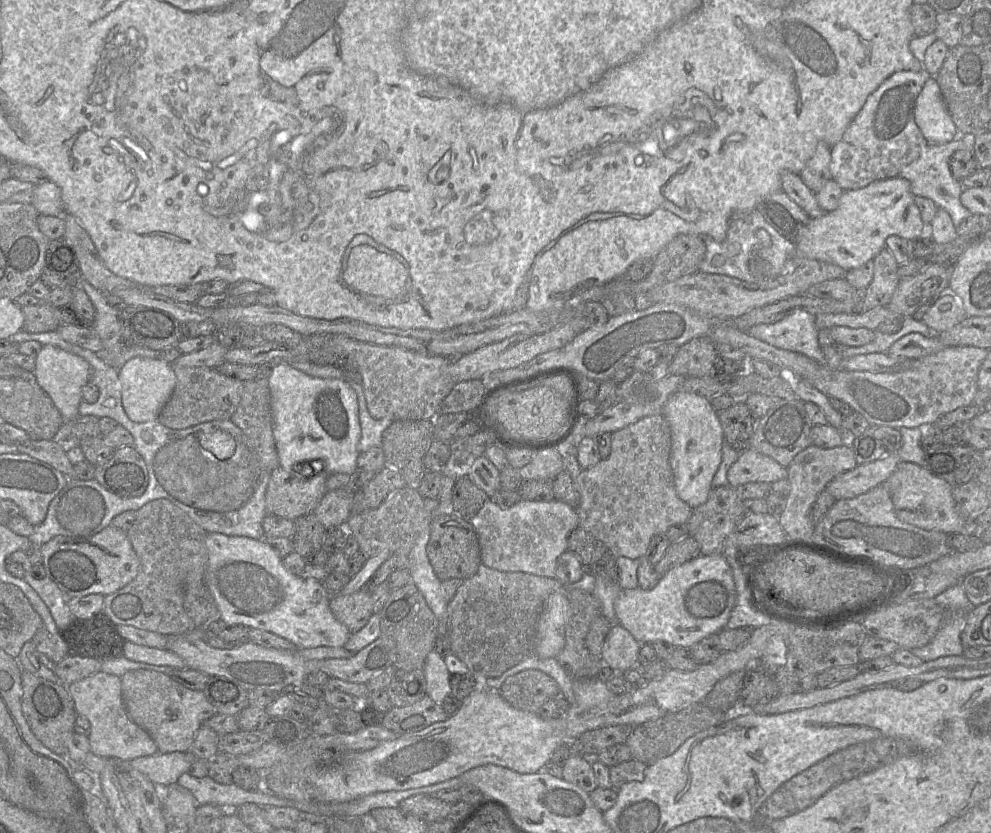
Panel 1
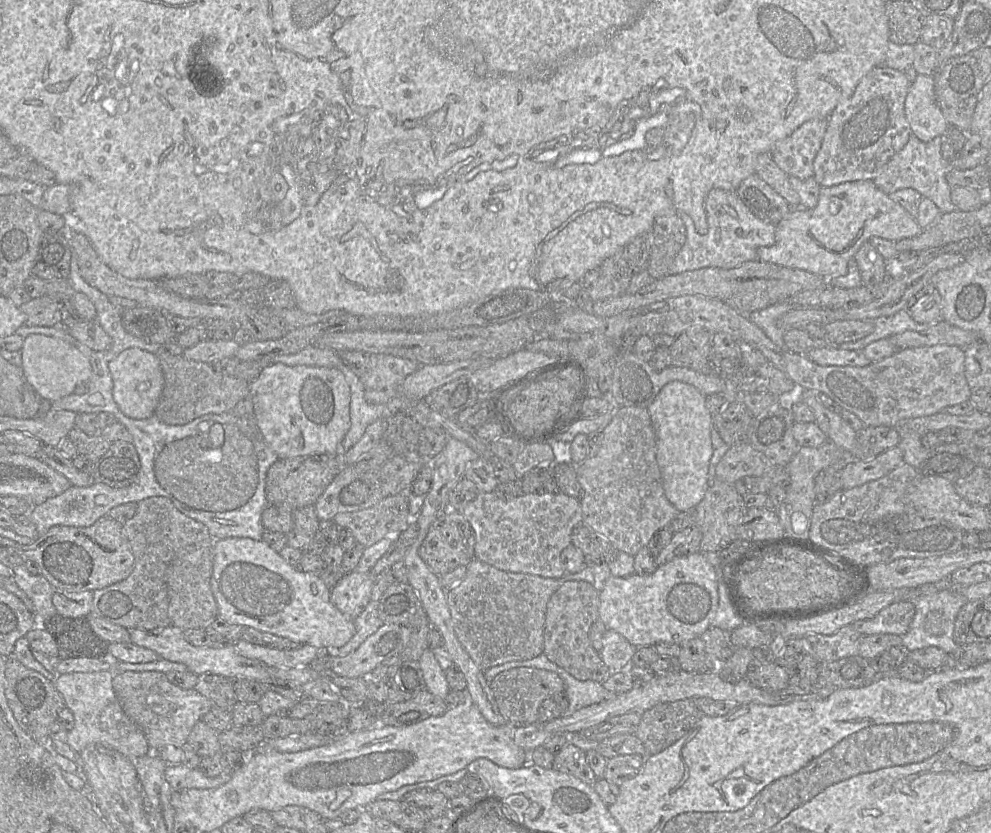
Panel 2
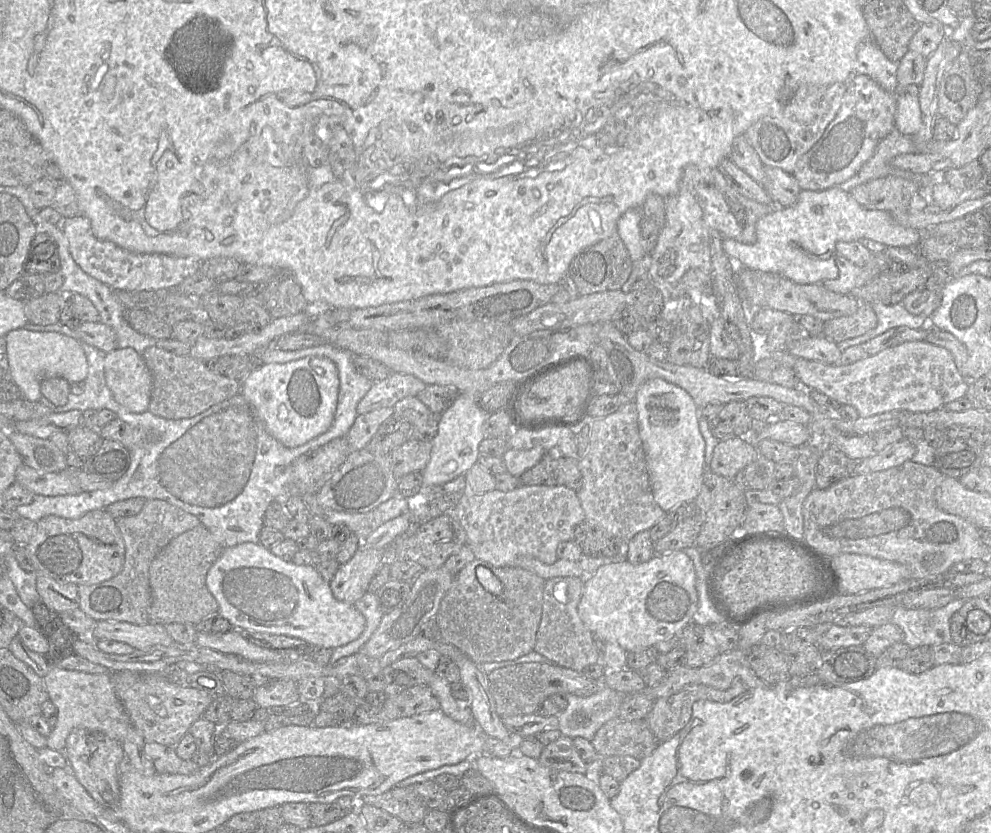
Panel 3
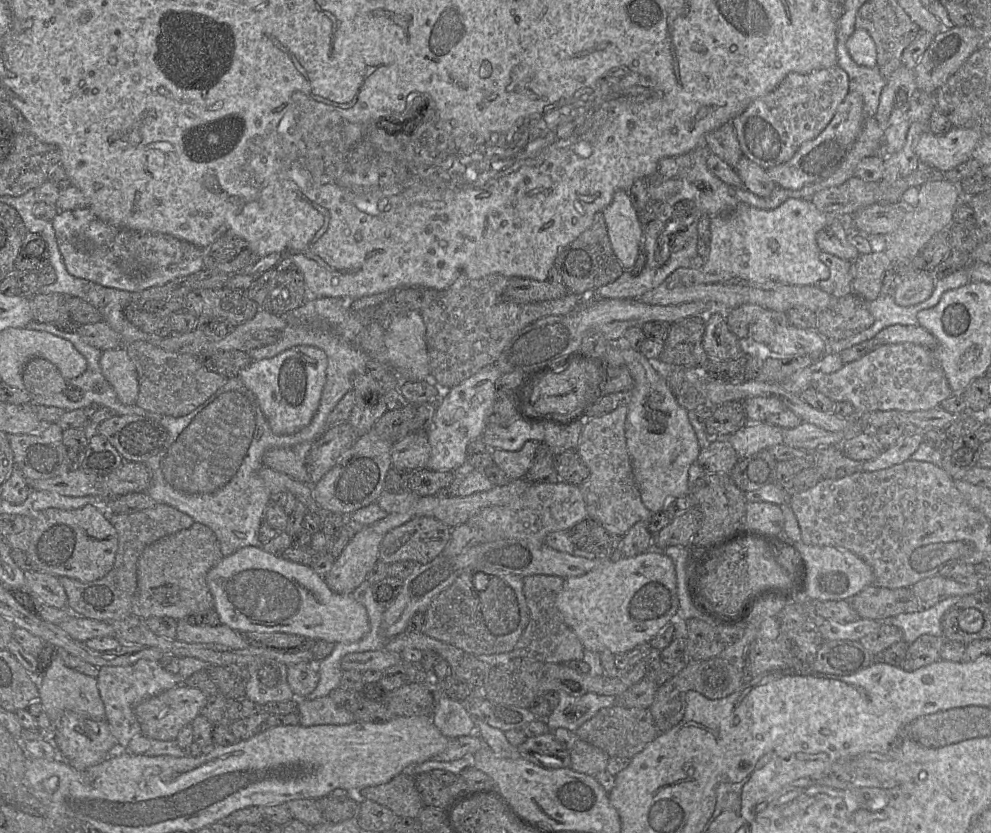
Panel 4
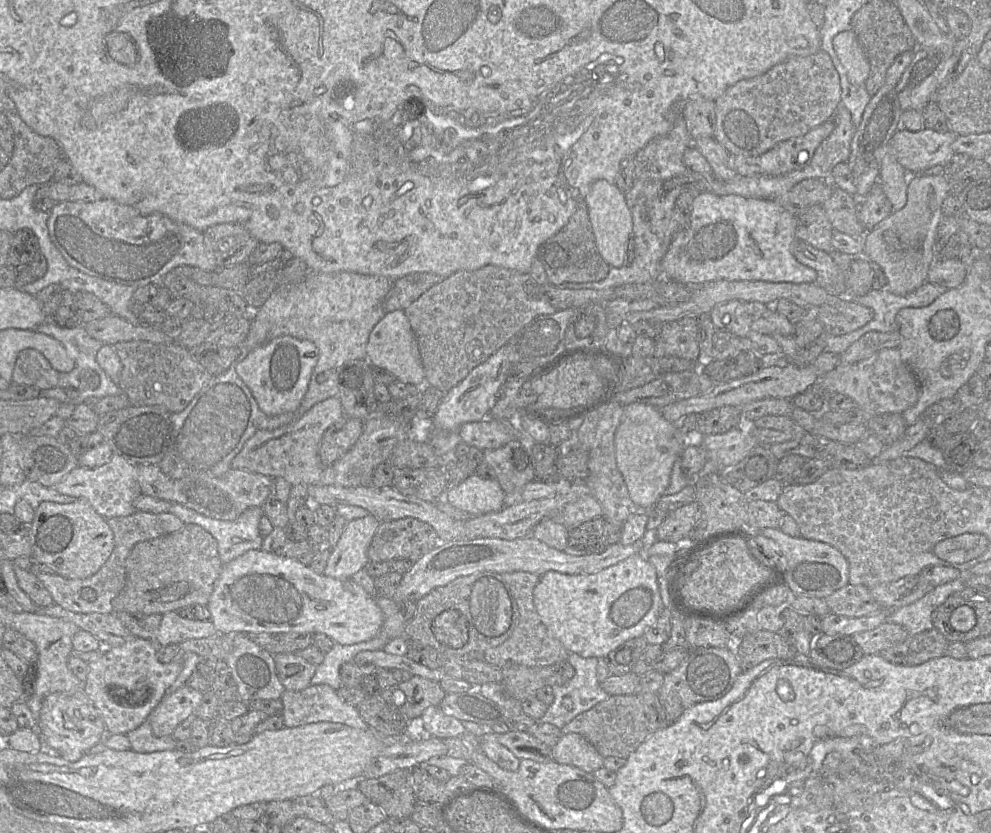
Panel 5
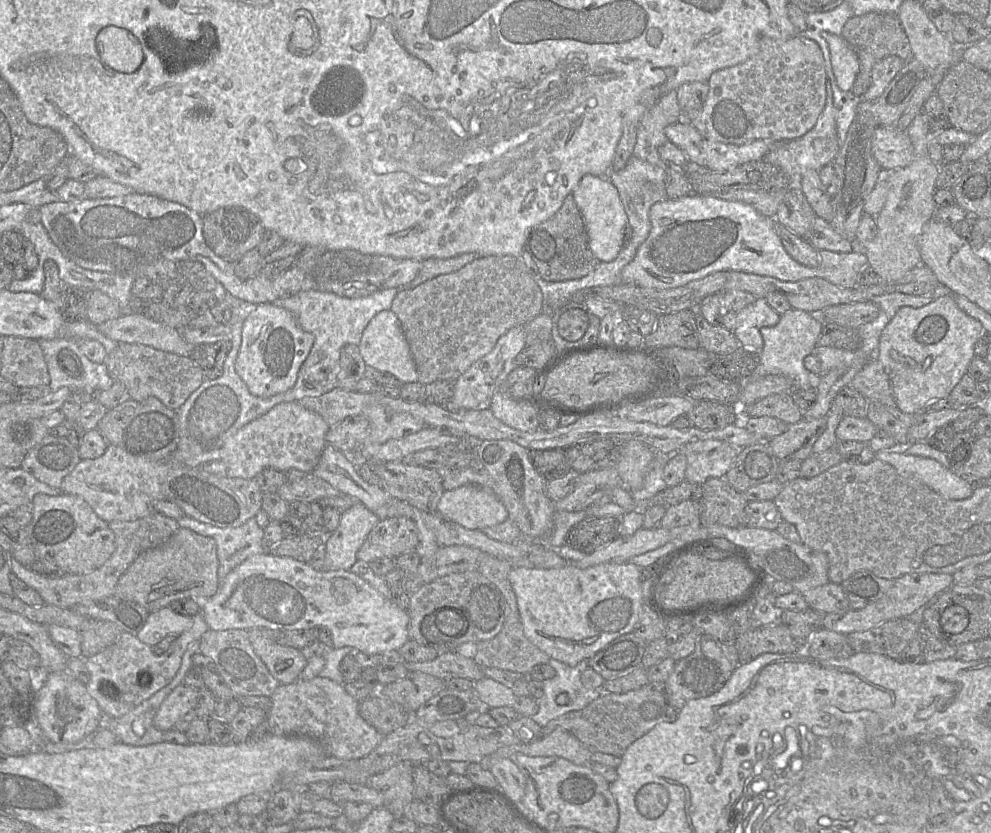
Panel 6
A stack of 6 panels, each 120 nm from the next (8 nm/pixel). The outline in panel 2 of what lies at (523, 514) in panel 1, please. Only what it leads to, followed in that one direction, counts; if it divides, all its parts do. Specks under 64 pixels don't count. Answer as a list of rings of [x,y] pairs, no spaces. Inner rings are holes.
[[[494,492],[479,493],[473,501],[463,508],[461,513],[474,532],[474,555],[478,560],[499,570],[512,573],[526,573],[555,579],[560,579],[566,574],[560,554],[571,544],[571,533],[574,527],[582,523],[582,510],[578,499],[556,492],[523,493],[512,500],[503,501]]]

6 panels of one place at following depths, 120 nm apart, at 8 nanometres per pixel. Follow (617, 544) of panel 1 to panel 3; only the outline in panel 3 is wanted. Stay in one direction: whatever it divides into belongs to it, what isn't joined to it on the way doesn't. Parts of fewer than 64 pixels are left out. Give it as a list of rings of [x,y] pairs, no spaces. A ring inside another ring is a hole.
[[[634,401],[605,418],[590,420],[589,444],[578,468],[583,483],[577,495],[586,520],[624,543],[665,517],[653,498]]]

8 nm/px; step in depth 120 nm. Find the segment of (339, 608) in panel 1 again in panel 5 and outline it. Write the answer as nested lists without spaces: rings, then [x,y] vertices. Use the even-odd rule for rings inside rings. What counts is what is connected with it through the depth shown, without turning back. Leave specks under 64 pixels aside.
[[[370,514],[349,521],[337,544],[330,548],[324,575],[347,579],[366,568],[369,563],[368,548],[380,523]]]

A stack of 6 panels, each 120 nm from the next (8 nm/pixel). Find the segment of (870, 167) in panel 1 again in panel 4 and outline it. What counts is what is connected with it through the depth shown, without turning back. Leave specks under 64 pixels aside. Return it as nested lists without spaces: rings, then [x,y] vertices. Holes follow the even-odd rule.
[[[849,91],[824,130],[815,138],[801,144],[790,160],[766,169],[768,176],[778,187],[791,190],[798,190],[828,178],[845,161],[862,131],[865,120],[862,96],[857,92]]]

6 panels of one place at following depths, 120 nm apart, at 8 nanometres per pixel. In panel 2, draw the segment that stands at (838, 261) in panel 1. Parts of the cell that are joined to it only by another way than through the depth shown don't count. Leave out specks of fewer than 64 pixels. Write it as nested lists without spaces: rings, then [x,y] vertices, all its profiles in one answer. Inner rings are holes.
[[[872,180],[845,182],[821,187],[814,208],[792,208],[775,226],[775,243],[758,248],[757,256],[761,262],[835,278],[846,275],[849,260],[871,237],[897,242],[918,236],[922,231],[916,219]]]

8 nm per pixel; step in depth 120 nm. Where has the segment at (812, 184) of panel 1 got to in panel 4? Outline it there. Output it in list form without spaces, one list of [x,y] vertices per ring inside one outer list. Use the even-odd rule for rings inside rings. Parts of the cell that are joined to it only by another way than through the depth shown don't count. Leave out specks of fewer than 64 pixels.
[[[839,65],[807,74],[789,73],[773,91],[732,119],[743,156],[764,169],[787,162],[801,144],[824,130],[848,92],[848,75]]]

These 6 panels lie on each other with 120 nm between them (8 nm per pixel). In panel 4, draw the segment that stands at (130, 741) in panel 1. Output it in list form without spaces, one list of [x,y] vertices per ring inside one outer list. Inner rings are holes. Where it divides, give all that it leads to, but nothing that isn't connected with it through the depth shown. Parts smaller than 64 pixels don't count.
[[[56,651],[46,672],[38,679],[39,697],[38,700],[51,721],[50,732],[41,730],[23,730],[19,736],[19,740],[24,743],[40,738],[49,738],[49,735],[58,727],[60,719],[64,712],[75,711],[89,715],[94,720],[105,719],[105,707],[100,697],[97,678],[93,678],[82,674],[76,670],[67,667],[60,655],[60,651]]]

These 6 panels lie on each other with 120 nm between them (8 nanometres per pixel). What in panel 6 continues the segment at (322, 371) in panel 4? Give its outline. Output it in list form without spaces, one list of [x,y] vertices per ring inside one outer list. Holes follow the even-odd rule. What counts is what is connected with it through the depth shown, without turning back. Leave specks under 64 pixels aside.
[[[273,303],[258,304],[243,323],[235,370],[255,396],[265,398],[286,392],[294,387],[314,340],[314,335],[304,331],[290,311]]]

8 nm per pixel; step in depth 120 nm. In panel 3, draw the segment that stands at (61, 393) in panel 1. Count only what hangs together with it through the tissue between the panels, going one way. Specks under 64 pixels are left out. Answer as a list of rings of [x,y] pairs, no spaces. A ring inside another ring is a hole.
[[[19,328],[8,332],[4,337],[10,378],[26,400],[40,401],[40,383],[44,378],[60,377],[72,384],[84,381],[87,377],[88,361],[85,352],[80,343],[69,336]]]

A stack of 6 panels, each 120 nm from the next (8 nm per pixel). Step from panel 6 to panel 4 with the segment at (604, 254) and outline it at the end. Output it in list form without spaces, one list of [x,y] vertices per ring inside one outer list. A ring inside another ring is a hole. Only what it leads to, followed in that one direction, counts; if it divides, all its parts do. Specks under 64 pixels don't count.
[[[616,191],[602,215],[616,257],[624,270],[632,268],[642,250],[642,227],[627,192]]]

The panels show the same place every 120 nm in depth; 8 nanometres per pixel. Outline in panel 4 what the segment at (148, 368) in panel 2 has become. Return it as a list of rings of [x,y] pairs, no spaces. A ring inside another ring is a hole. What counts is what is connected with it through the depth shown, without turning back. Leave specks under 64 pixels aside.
[[[125,347],[102,351],[100,368],[119,400],[135,405],[139,394],[138,376]]]

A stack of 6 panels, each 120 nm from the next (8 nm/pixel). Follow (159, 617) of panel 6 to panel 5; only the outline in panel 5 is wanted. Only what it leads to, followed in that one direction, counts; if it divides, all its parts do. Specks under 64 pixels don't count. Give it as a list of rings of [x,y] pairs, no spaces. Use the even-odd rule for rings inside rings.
[[[170,611],[162,614],[154,642],[157,646],[179,644],[185,640],[211,637],[217,633],[211,620],[192,620]]]

